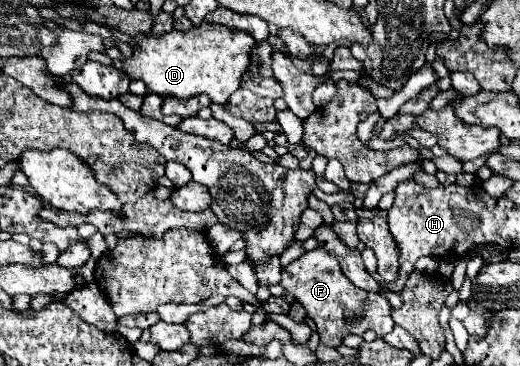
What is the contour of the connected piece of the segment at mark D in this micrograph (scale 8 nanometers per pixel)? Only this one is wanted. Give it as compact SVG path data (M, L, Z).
M205 23L205 31L199 31L197 27L193 27L189 31L173 29L167 35L153 35L153 33L133 35L133 43L131 43L133 55L127 63L123 63L121 71L125 71L129 81L143 81L151 93L161 95L161 97L189 99L193 95L205 93L205 95L209 95L209 99L213 103L225 103L231 97L231 93L235 93L239 89L241 75L251 65L249 49L253 45L255 45L255 39L251 35L247 35L245 31L233 31L229 27L221 27L221 25L213 25L213 23Z

